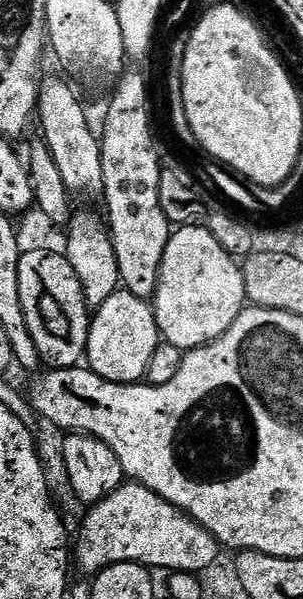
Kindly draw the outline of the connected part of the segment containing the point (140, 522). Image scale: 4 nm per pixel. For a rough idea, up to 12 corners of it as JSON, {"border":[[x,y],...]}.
{"border":[[146,485],[88,510],[75,565],[195,573],[218,541]]}

